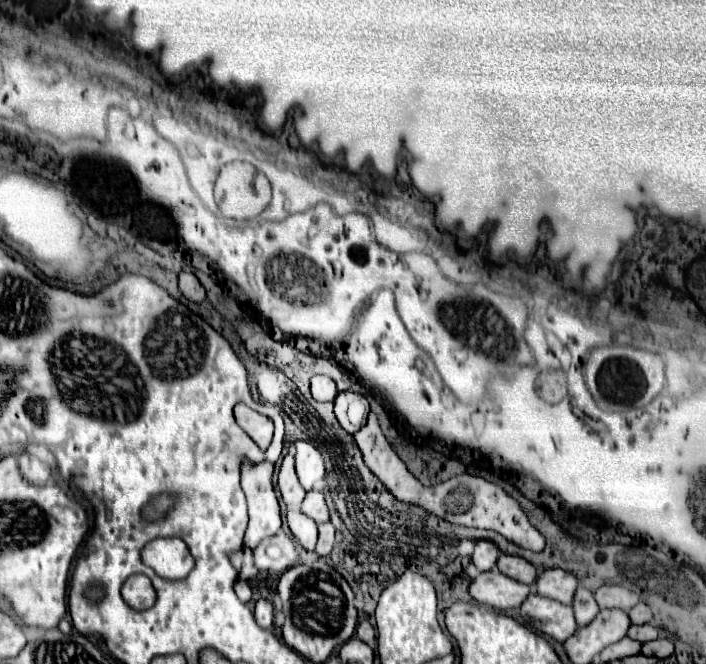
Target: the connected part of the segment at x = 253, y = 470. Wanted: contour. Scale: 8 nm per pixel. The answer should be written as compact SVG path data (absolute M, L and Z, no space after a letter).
M248 460L241 465L241 487L248 498L248 530L244 535L244 546L256 548L264 538L274 536L280 526L280 506L272 486L274 464L260 462L250 466Z

